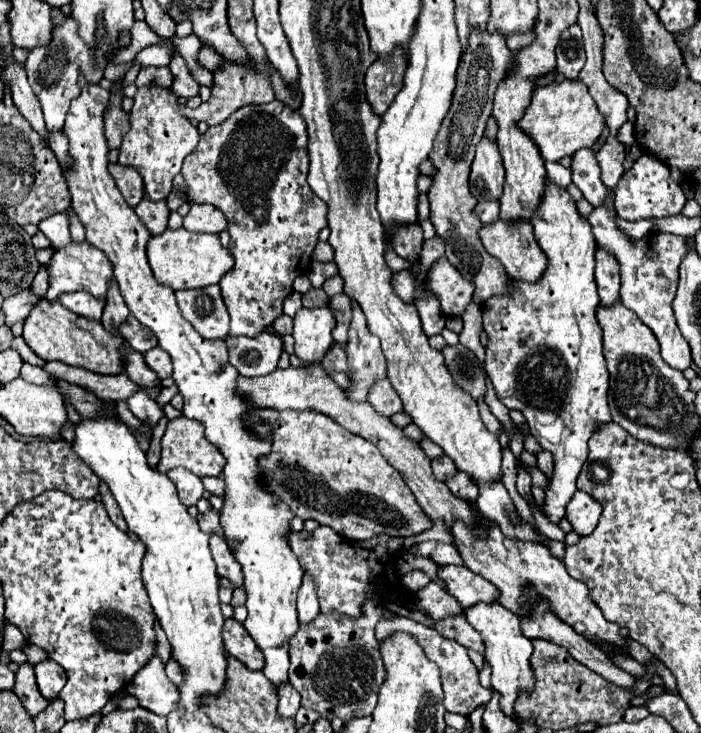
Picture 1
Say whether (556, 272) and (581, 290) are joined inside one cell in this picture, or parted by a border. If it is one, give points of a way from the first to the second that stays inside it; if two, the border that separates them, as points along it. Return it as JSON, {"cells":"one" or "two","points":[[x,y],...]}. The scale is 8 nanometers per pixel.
{"cells":"one","points":[[568,283]]}

